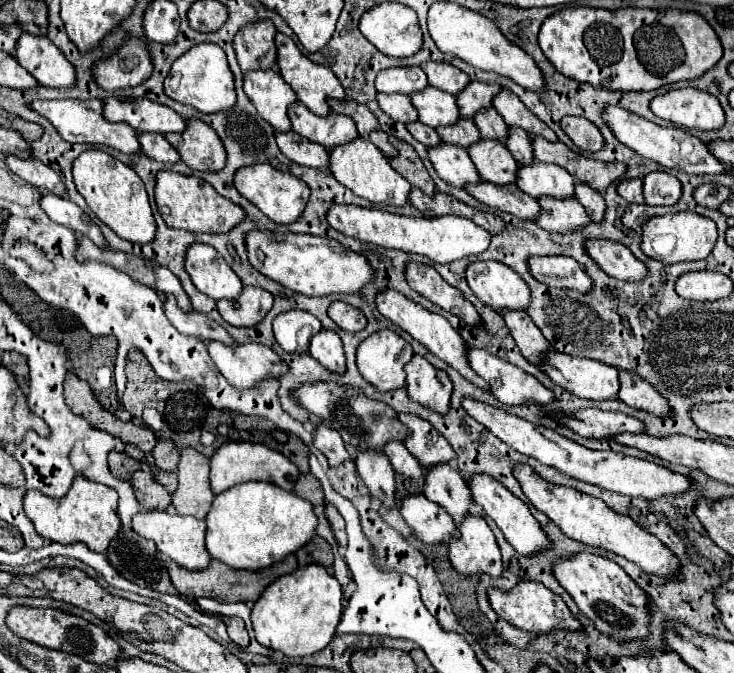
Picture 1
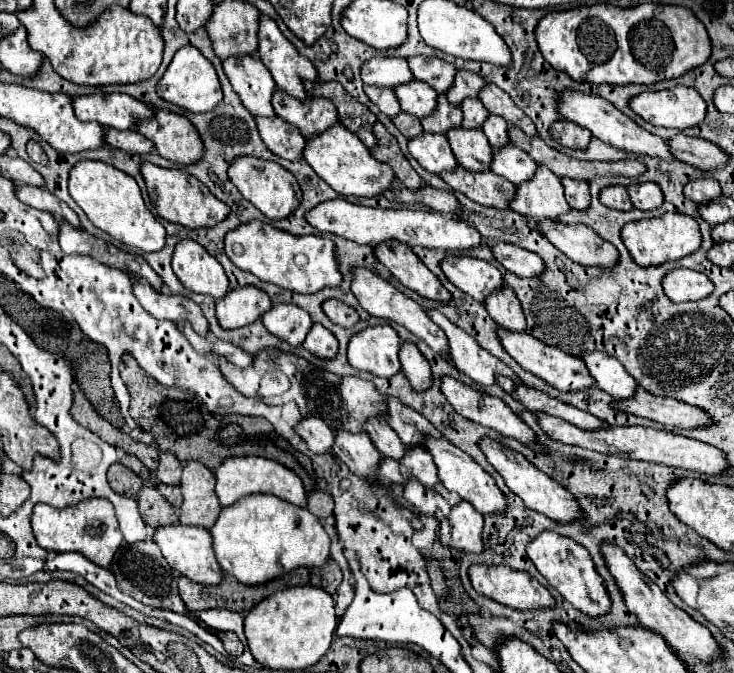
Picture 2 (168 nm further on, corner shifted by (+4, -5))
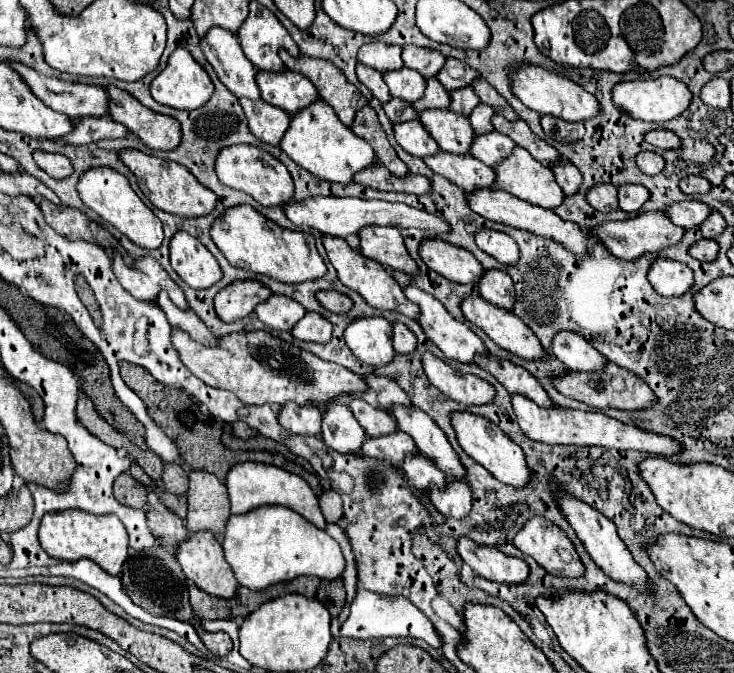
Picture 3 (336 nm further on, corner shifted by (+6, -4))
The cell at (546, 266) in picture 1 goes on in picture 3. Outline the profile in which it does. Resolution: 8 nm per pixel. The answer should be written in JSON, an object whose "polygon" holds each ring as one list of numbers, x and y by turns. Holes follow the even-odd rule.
{"polygon":[[480,229,476,231,474,239,476,239,476,245,484,253,492,255,496,261,504,265,514,265,518,261,518,245,506,233,500,233,494,229]]}

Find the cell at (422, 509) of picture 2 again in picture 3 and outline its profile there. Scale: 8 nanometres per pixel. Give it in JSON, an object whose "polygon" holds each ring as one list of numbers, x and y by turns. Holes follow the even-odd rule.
{"polygon":[[420,453,416,457,406,457,400,469,404,471,408,483,416,489,428,489,432,483,440,489,446,485,446,477,444,473,440,473,440,469,436,469,436,463,428,461,428,457]]}

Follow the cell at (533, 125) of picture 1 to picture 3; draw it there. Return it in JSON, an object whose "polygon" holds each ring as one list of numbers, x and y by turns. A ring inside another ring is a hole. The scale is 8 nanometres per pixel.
{"polygon":[[478,77,478,79,472,83,472,87,474,87,476,95,480,97,480,101,486,103,486,105,490,105,496,113,504,115,504,117,510,119,510,121,518,119,518,115,512,111,512,107,504,101,504,97,500,97,500,93,496,93,496,89,492,89,492,85,488,85,488,81,484,81,482,77]]}

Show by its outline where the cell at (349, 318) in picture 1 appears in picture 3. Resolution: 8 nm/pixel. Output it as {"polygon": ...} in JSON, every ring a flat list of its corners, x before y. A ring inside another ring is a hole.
{"polygon":[[318,291,316,299,322,303,322,307,326,307,334,313,346,313,352,307,352,299,338,291]]}

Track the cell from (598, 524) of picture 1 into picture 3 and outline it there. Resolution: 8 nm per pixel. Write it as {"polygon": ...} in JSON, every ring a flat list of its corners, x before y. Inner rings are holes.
{"polygon":[[456,411,450,417,452,427,456,431,456,439,460,443,460,447,464,449,464,453,468,453,476,463,480,463,484,469,488,469,498,481,508,483,512,487,524,487,530,481,530,469,524,461,524,453,522,449,504,433,500,433,498,425,492,425,492,421,474,415,474,413,466,413,466,411]]}

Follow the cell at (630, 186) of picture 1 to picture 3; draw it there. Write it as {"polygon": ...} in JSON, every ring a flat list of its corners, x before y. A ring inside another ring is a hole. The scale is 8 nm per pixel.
{"polygon":[[600,183,600,185,594,185,592,189,588,189,586,201,588,201,596,211,602,211,602,213,616,211,616,209,618,209,618,191,616,191,614,185]]}

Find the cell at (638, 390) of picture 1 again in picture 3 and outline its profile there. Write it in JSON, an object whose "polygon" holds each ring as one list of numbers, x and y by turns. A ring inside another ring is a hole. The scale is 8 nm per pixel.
{"polygon":[[560,331,552,337,550,351,570,369,570,371,604,371,606,357,602,357,584,337]]}

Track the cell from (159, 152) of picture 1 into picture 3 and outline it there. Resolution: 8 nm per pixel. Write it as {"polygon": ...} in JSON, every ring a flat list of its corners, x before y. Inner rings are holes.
{"polygon":[[80,117,76,121,76,129,68,133,68,137,60,137,68,145,88,145,100,139,118,139,126,137,128,129,110,117]]}

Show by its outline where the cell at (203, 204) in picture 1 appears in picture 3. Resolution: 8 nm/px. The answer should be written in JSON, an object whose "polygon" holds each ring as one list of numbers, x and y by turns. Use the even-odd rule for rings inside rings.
{"polygon":[[124,149,118,153,118,157,138,179,142,193,152,201,154,207,158,207,162,211,182,215,182,217,200,217,200,215,210,213,218,201,218,197,210,189,200,185,198,179,186,167,182,167,178,163,164,161,164,159,146,155,142,151,134,151,134,149]]}

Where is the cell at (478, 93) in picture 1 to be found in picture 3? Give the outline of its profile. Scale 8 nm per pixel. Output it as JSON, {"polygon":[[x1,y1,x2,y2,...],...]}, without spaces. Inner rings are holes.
{"polygon":[[446,59,444,67,440,69,440,73,436,75,436,79,444,85,446,91,454,91,454,89,462,89,462,87,468,87,472,85,472,81,478,77,476,69,464,65,462,61,458,59]]}

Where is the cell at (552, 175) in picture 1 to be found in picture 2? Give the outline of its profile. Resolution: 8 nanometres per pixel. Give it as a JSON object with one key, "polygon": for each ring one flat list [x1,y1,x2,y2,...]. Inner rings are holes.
{"polygon":[[510,144,494,152,494,162,490,168,494,174,510,180,514,186,520,186,522,182,528,182,530,178,534,178,538,164,530,156,526,156,524,150]]}

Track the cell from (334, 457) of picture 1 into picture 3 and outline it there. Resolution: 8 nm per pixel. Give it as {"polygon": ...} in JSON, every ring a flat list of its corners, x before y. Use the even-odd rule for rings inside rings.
{"polygon":[[284,405,278,413,280,425,296,435,320,435,322,425,322,413,316,409,316,405]]}

